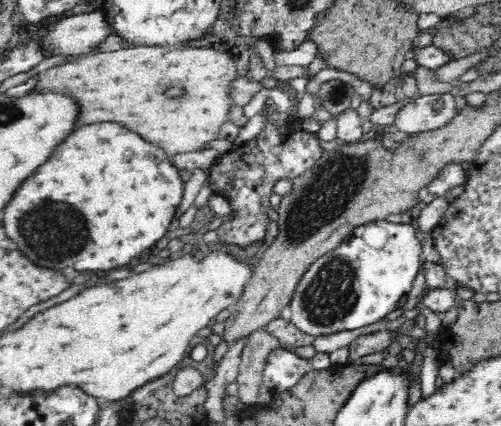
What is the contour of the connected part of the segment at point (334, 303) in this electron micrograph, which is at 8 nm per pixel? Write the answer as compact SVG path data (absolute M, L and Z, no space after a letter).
M377 220L357 227L349 239L331 253L320 257L309 267L304 277L301 277L286 310L291 322L297 324L303 332L317 338L318 335L350 332L359 327L375 327L387 315L395 316L400 313L404 307L410 305L409 293L423 262L421 242L415 235L415 230L409 220Z

